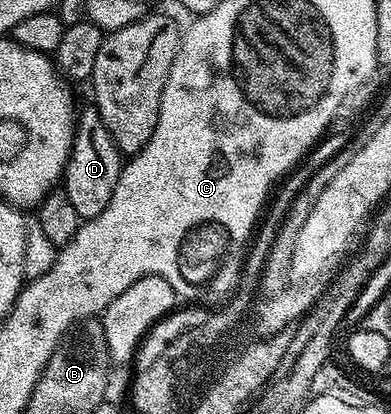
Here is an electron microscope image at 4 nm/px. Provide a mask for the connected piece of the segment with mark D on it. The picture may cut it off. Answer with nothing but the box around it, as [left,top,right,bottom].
[62,106,121,221]

